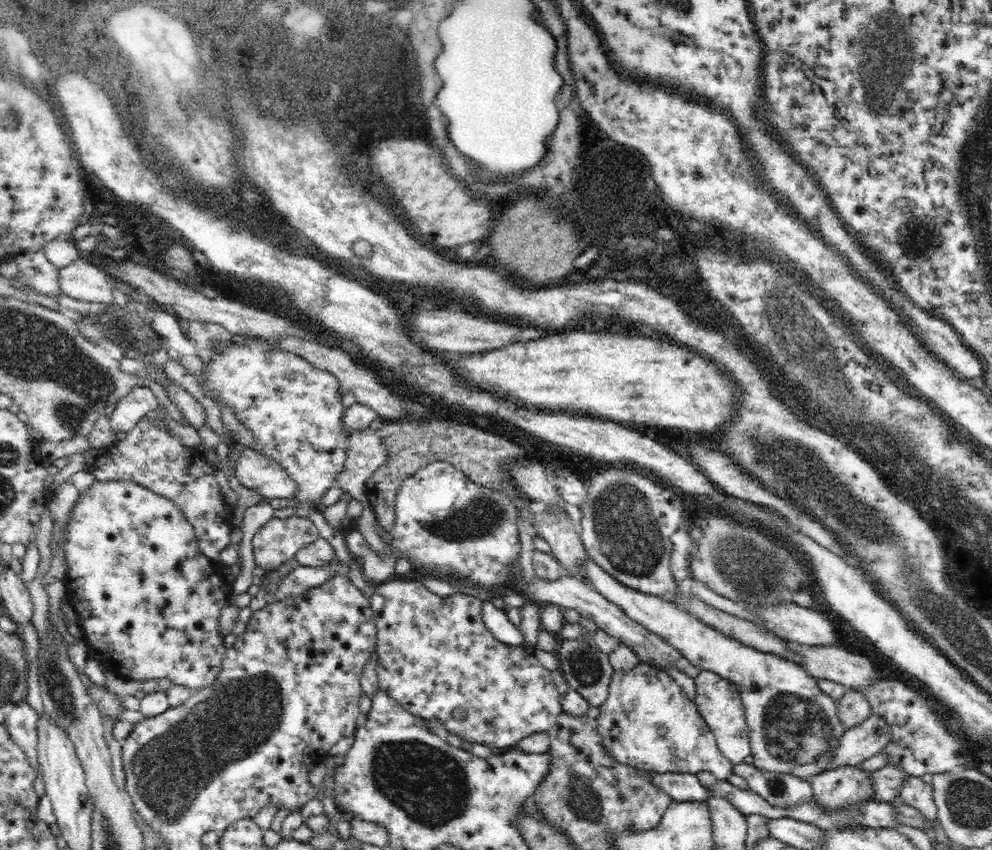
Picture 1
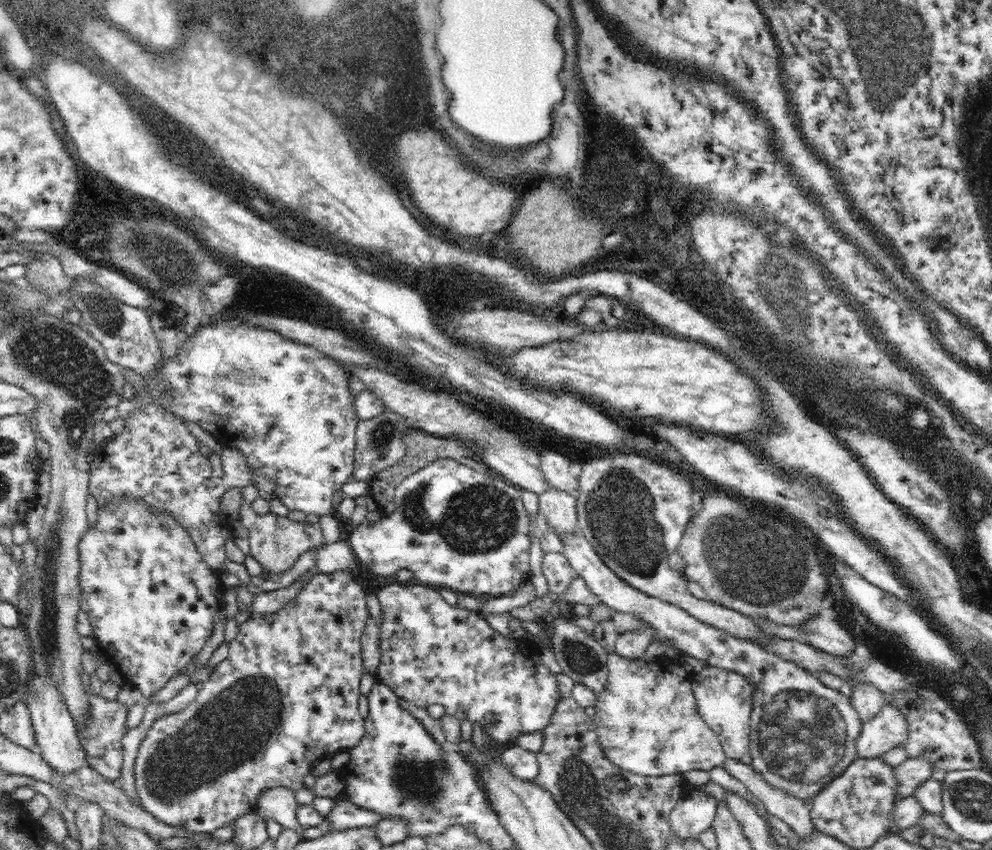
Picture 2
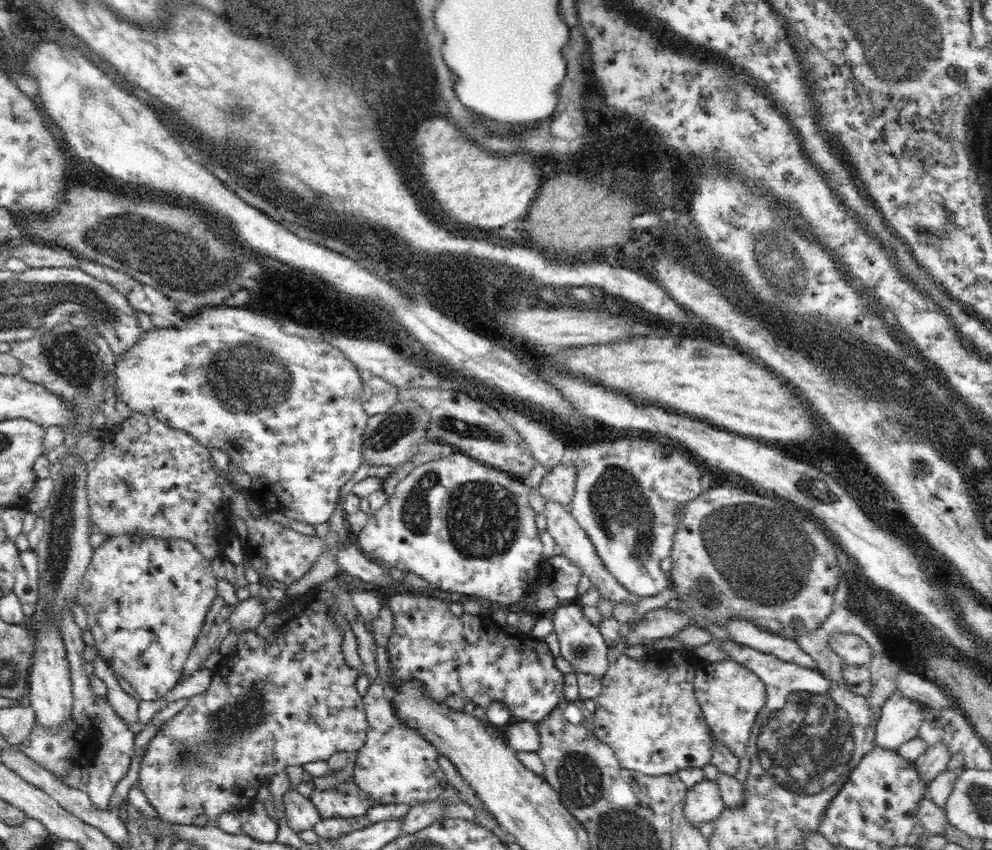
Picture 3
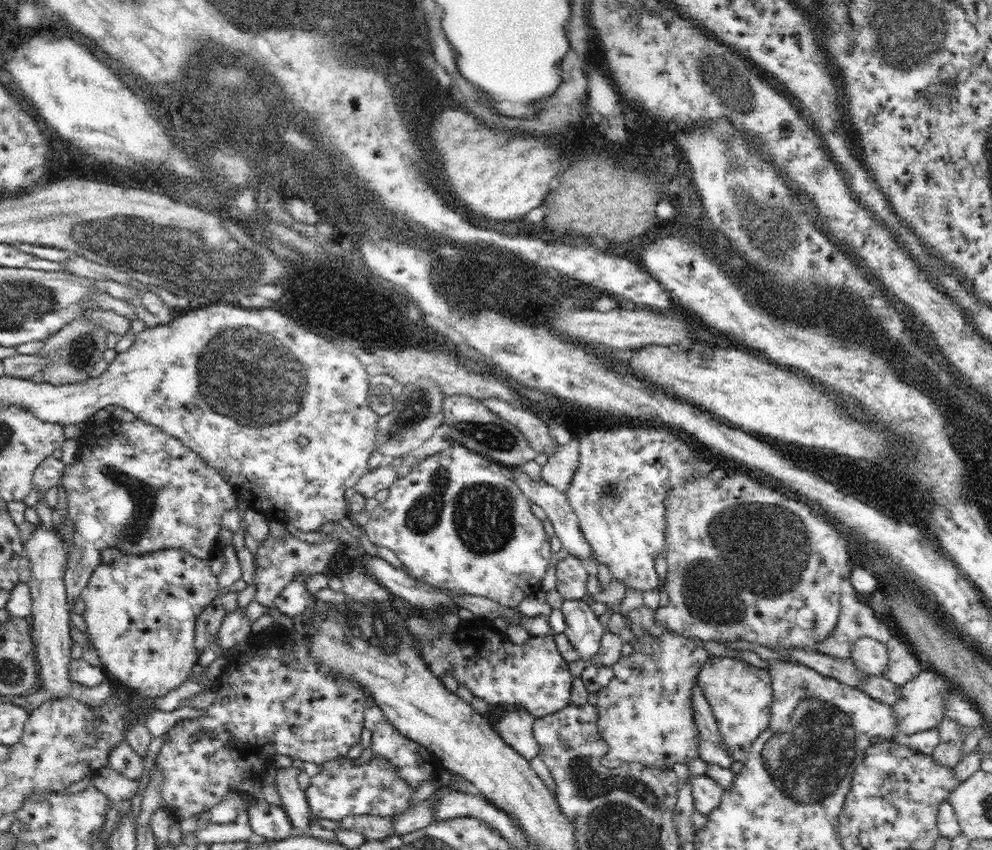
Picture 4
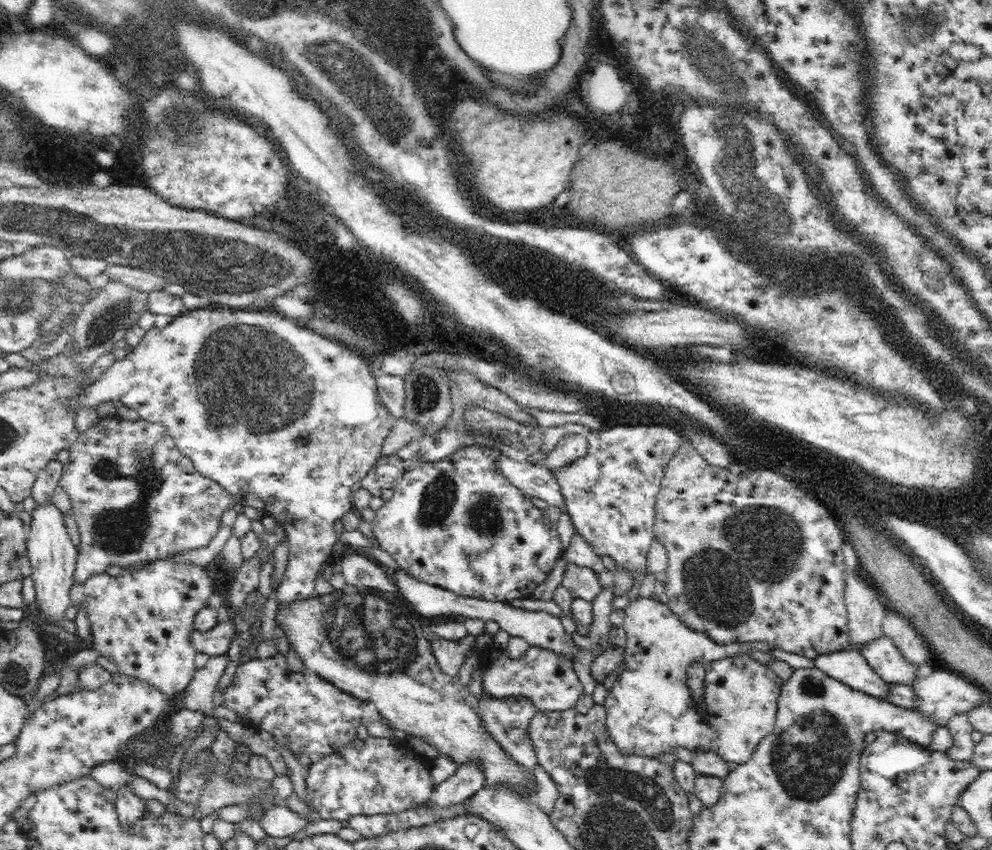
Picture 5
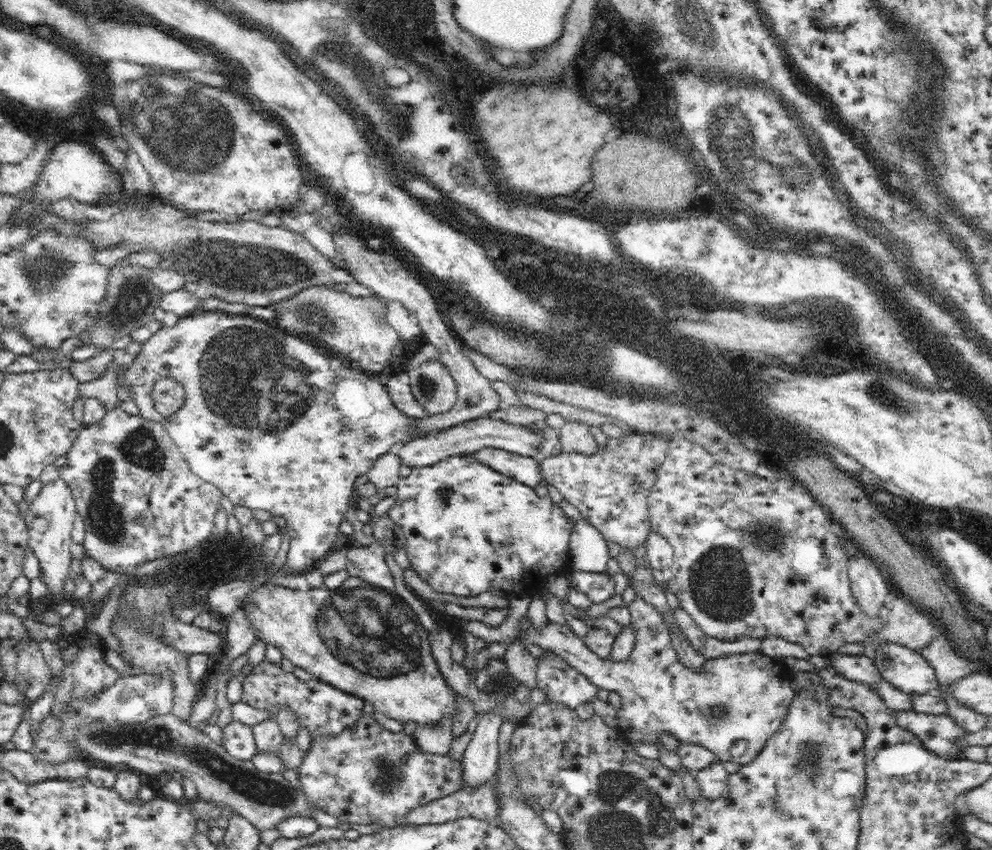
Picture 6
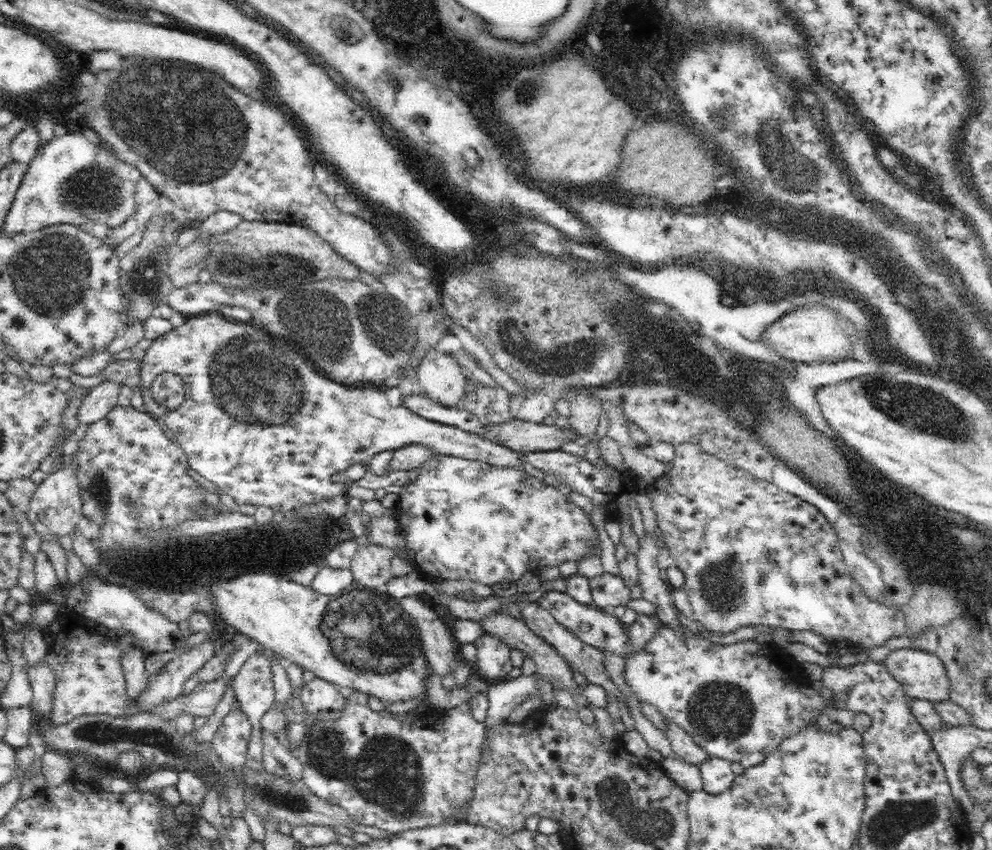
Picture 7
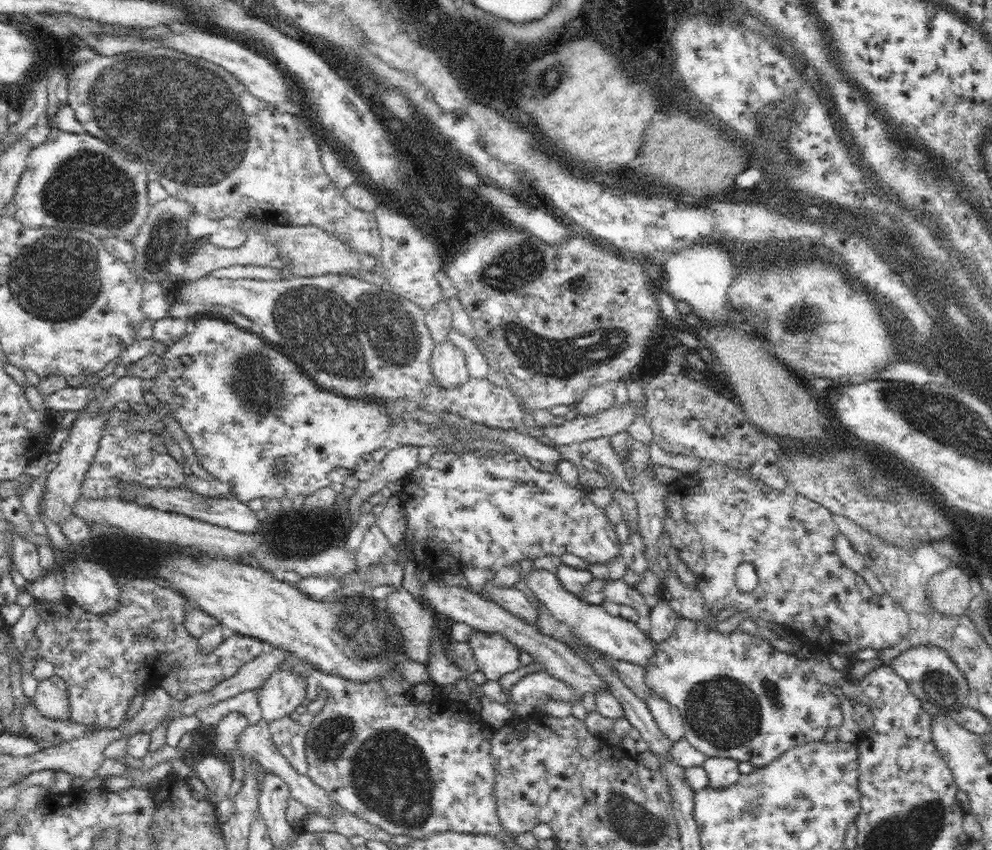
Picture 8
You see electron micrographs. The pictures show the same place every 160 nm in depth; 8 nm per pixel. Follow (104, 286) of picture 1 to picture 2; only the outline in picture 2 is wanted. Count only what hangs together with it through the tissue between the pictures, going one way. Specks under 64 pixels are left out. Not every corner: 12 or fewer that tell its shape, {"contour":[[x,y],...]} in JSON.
{"contour":[[102,266],[100,285],[116,299],[151,311],[153,295],[128,275]]}

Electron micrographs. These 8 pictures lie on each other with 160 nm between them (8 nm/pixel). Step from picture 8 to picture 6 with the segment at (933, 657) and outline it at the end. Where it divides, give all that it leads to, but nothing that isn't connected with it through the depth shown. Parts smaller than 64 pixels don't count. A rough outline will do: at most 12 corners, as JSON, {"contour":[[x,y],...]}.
{"contour":[[886,643],[874,663],[883,679],[913,696],[939,691],[919,651]]}

